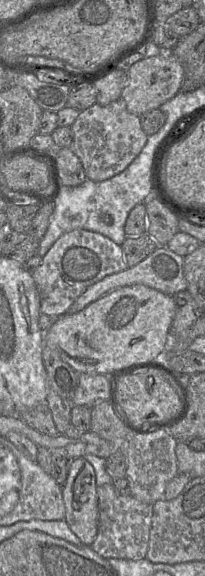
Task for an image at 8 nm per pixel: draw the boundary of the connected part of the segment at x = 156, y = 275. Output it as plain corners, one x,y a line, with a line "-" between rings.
159,246
153,253
133,267
106,276
102,280
86,289
71,305
66,314
80,312
92,302
110,294
111,292
131,285
145,285
158,290
164,294
174,296
187,289
187,282
184,276
184,257
174,253
166,246

